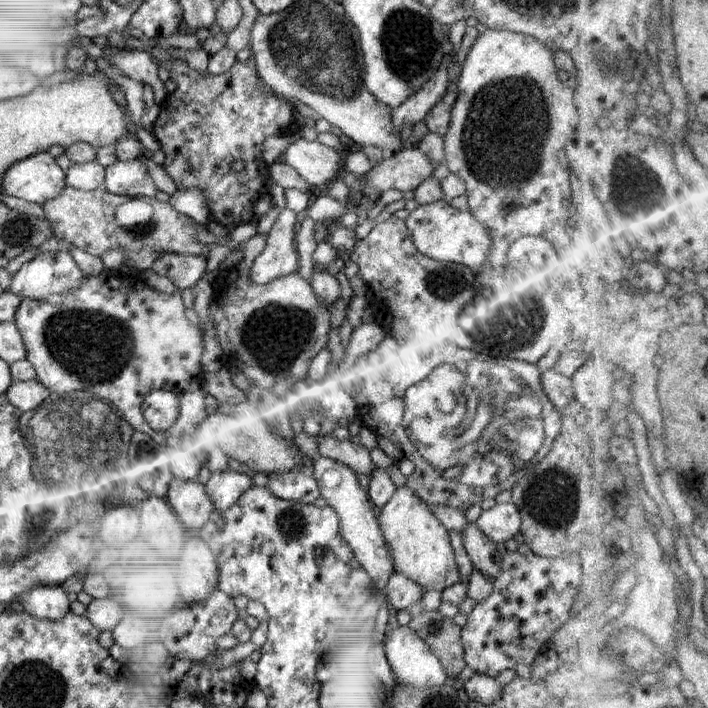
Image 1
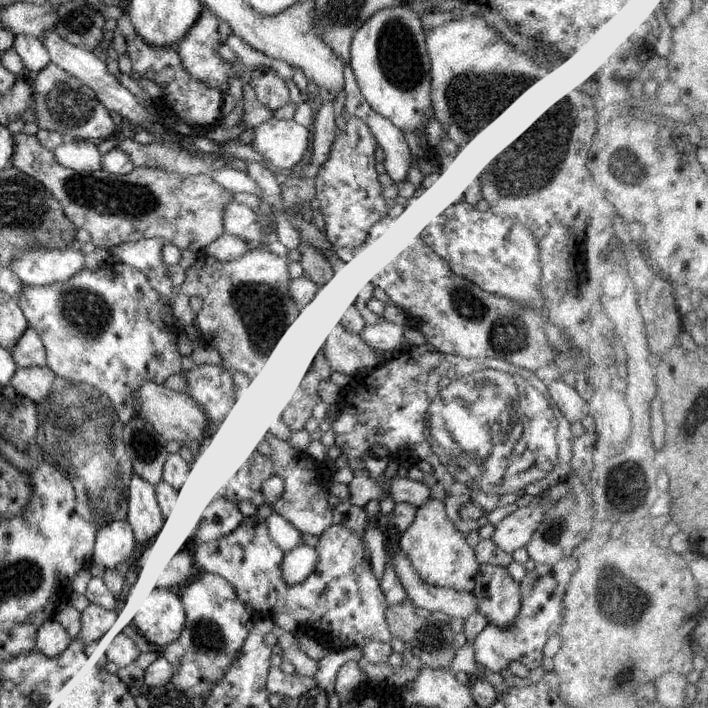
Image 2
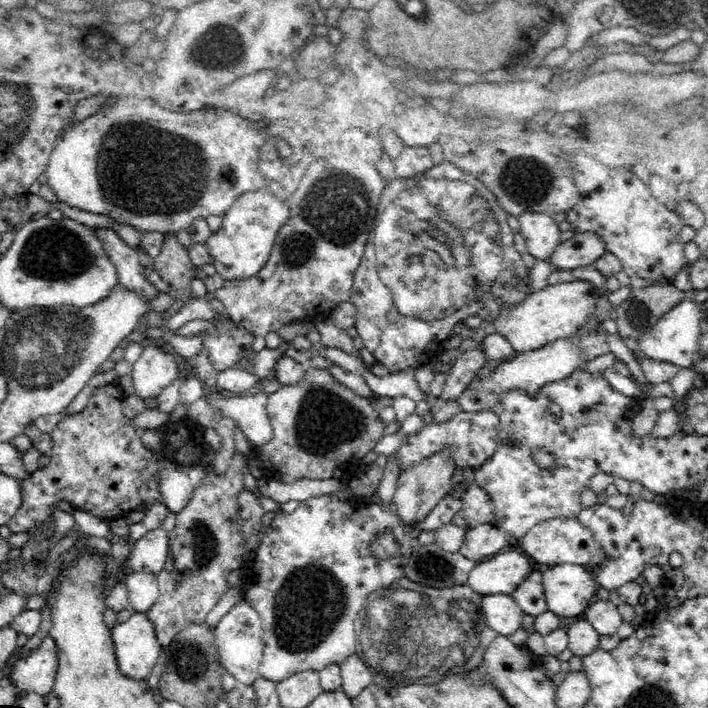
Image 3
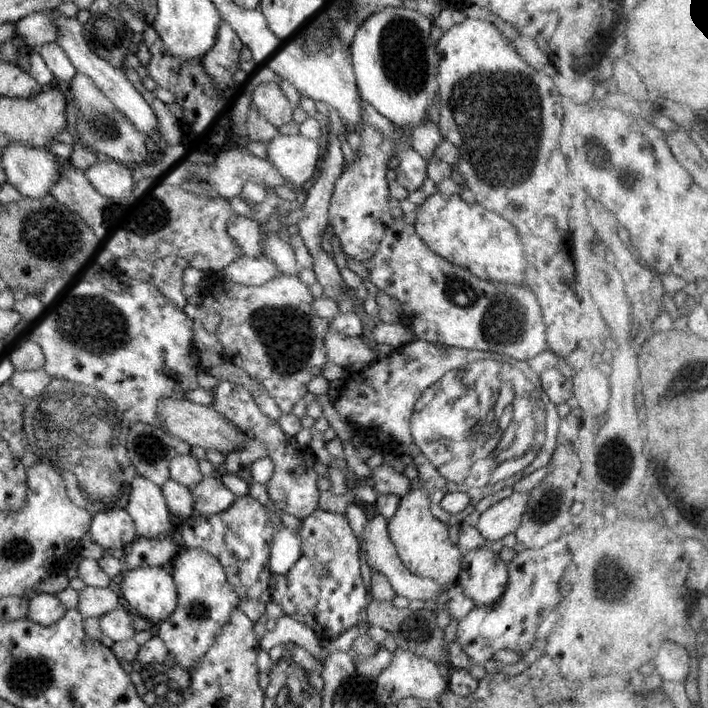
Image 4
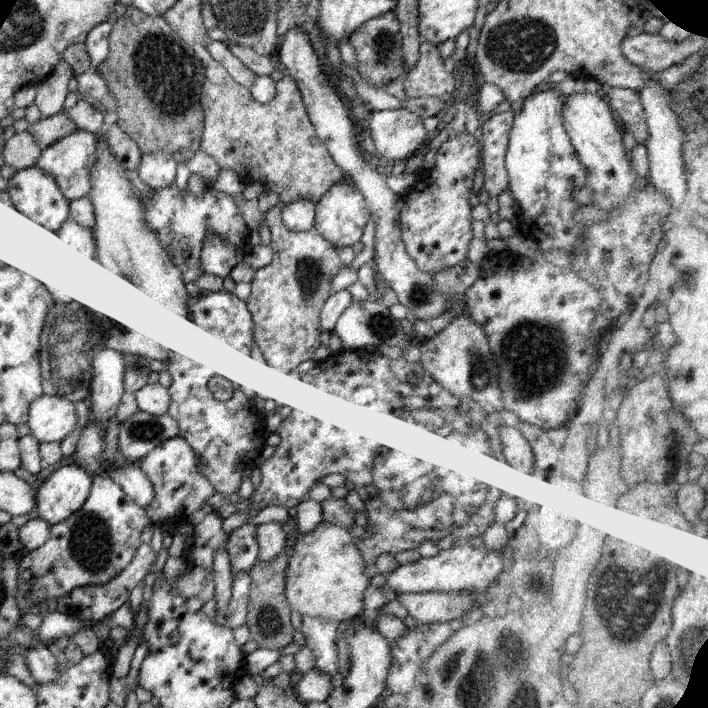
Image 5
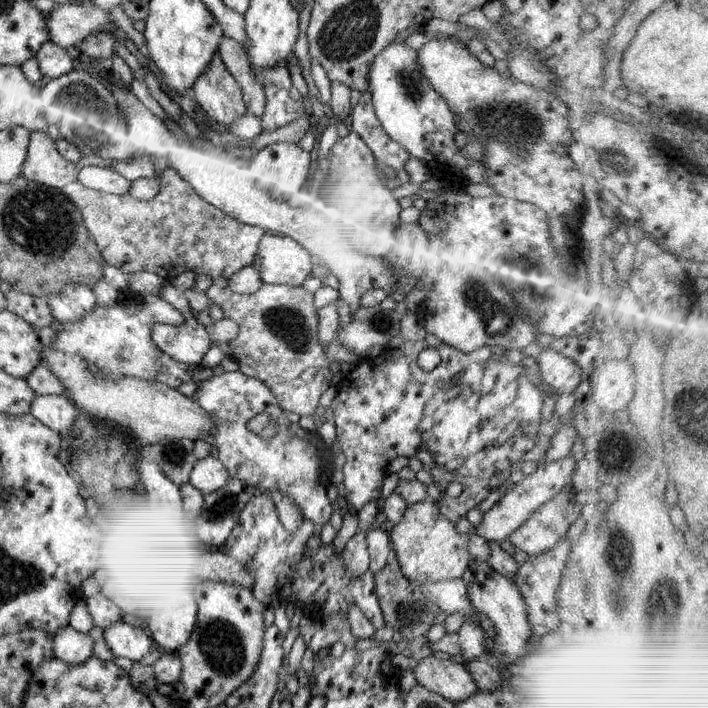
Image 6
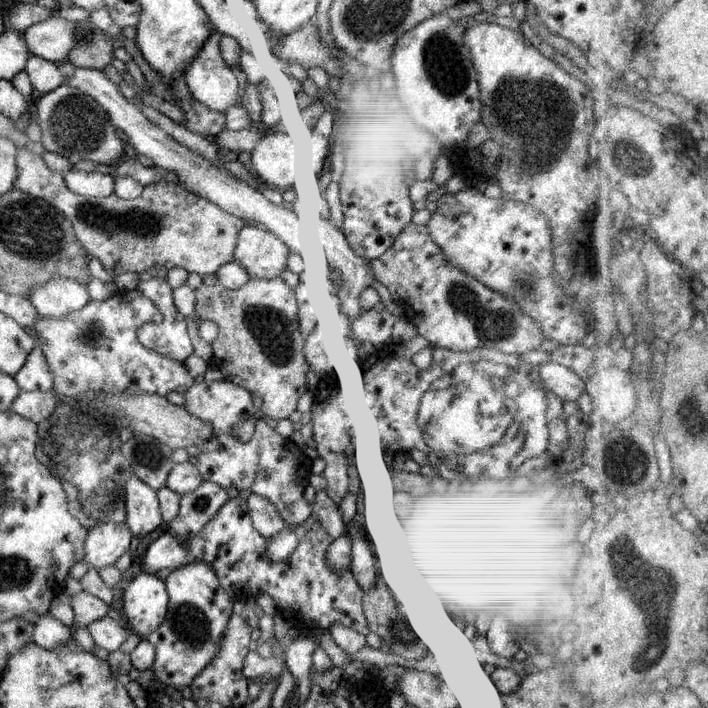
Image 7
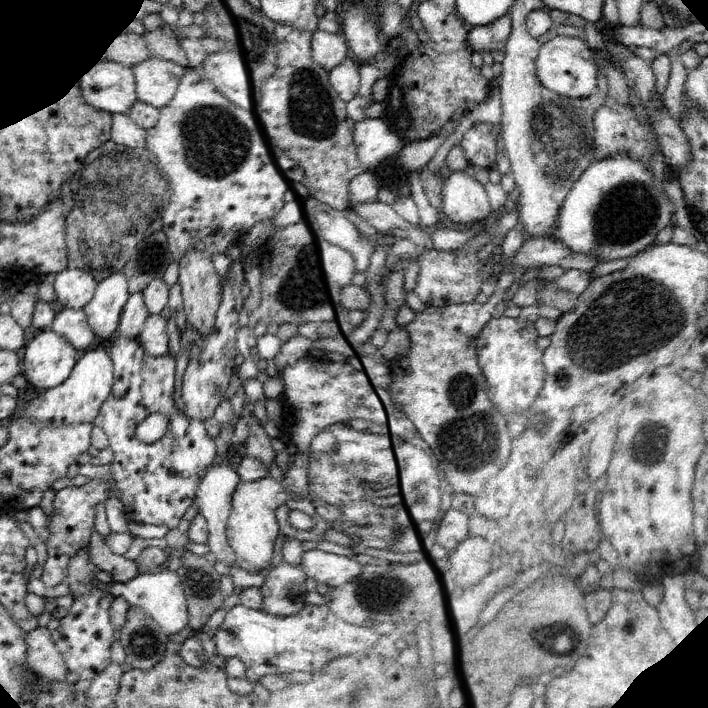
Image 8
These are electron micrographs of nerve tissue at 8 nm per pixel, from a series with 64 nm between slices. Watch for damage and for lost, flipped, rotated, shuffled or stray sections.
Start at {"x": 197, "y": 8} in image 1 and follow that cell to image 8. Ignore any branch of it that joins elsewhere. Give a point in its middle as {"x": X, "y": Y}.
{"x": 495, "y": 37}

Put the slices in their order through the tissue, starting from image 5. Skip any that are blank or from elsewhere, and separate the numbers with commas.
5, 6, 7, 2, 4, 8, 3, 1

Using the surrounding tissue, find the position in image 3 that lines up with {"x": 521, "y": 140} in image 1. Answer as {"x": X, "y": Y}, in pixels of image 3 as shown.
{"x": 159, "y": 156}

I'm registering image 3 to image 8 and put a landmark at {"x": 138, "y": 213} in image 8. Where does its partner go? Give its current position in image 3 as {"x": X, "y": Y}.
{"x": 409, "y": 608}

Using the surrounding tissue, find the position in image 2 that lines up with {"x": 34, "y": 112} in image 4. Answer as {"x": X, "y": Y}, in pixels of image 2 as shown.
{"x": 5, "y": 99}

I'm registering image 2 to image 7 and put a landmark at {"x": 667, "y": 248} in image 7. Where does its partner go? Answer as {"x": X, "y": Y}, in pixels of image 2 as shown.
{"x": 654, "y": 259}

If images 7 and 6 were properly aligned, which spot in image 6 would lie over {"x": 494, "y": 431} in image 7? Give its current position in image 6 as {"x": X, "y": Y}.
{"x": 487, "y": 435}

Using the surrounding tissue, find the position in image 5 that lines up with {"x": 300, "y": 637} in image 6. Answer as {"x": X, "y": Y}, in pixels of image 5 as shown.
{"x": 162, "y": 572}

